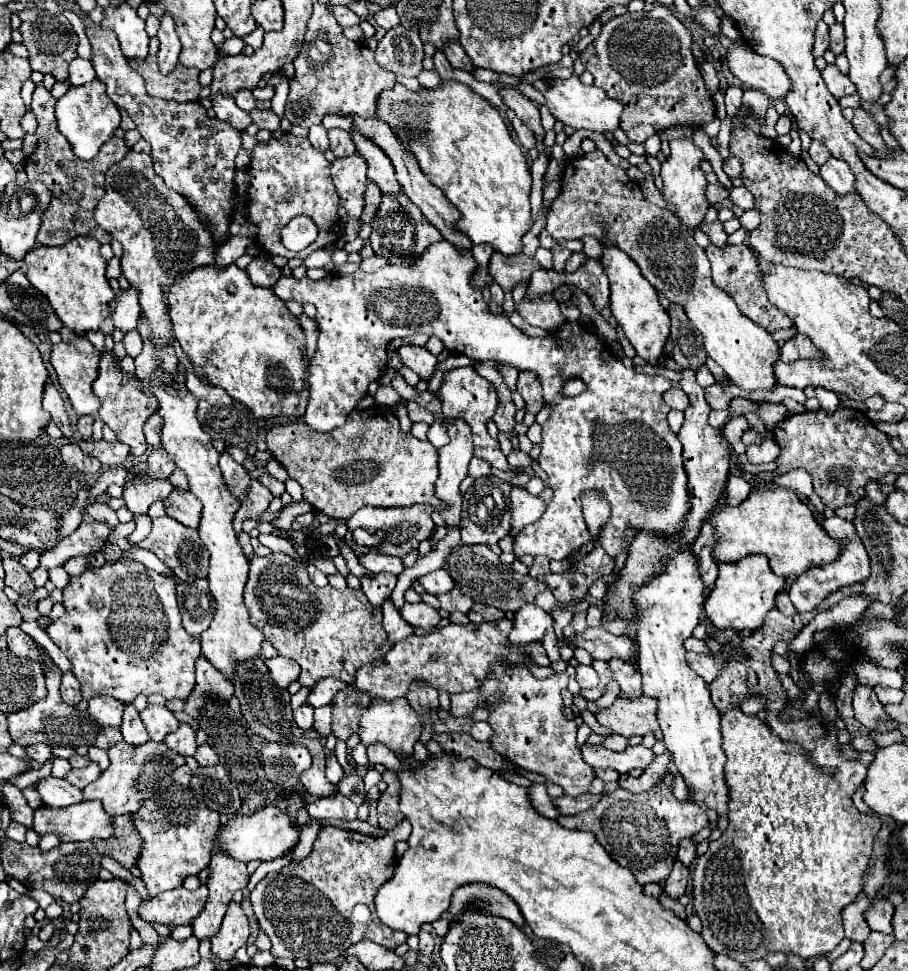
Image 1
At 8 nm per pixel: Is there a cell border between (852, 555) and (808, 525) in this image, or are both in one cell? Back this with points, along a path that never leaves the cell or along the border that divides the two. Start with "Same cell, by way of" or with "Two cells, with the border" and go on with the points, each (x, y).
Two cells, with the border (830, 564), (839, 559), (840, 553), (847, 545), (847, 541), (846, 539), (833, 538), (831, 535), (828, 535), (828, 532), (822, 527), (821, 519)

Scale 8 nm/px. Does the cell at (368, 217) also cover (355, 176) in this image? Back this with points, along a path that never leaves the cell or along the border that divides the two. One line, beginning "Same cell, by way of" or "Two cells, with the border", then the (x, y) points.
Two cells, with the border (359, 218), (362, 216), (362, 213), (364, 212), (364, 197), (369, 182)

